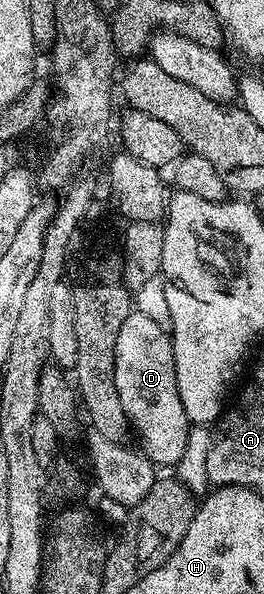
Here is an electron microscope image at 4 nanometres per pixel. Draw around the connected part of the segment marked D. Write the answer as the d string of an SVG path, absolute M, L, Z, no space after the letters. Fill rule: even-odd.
M131 311L124 326L120 326L120 334L116 334L114 377L116 390L120 390L120 406L124 406L131 429L142 439L141 451L155 466L180 463L190 444L192 425L184 414L176 386L174 341L169 331L142 312Z

